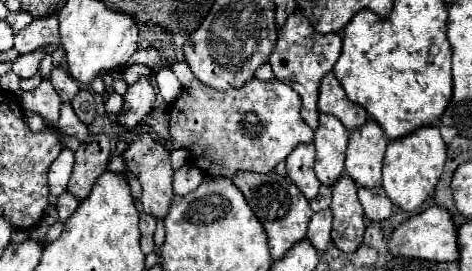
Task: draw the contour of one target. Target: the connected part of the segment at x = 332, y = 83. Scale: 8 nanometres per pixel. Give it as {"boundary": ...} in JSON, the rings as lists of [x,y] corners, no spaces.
{"boundary":[[[327,73],[321,81],[317,107],[319,107],[319,113],[335,115],[349,131],[361,127],[369,119],[367,111],[361,105],[355,105],[347,99],[341,83],[333,73]]]}

